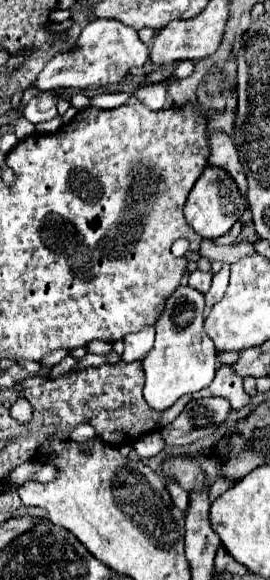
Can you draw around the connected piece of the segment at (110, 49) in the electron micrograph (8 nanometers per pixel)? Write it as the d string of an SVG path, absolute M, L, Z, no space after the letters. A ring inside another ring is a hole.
M93 18L79 36L79 48L73 52L59 52L37 74L33 86L39 90L53 88L97 88L119 82L131 68L141 68L149 60L149 46L143 44L135 28L119 24L119 20Z

